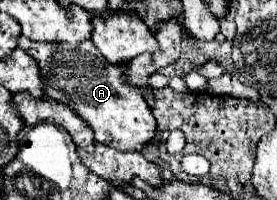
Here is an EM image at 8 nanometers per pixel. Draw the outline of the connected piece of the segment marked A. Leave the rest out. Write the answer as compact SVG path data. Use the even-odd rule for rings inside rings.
M21 36L17 46L37 60L45 96L63 102L77 112L93 128L95 138L103 138L99 142L105 142L111 148L139 152L155 138L157 124L147 100L143 98L143 92L135 86L129 86L129 82L125 82L125 66L113 66L111 62L105 62L91 40L85 40L81 46L65 48L57 42L35 44L33 40Z

